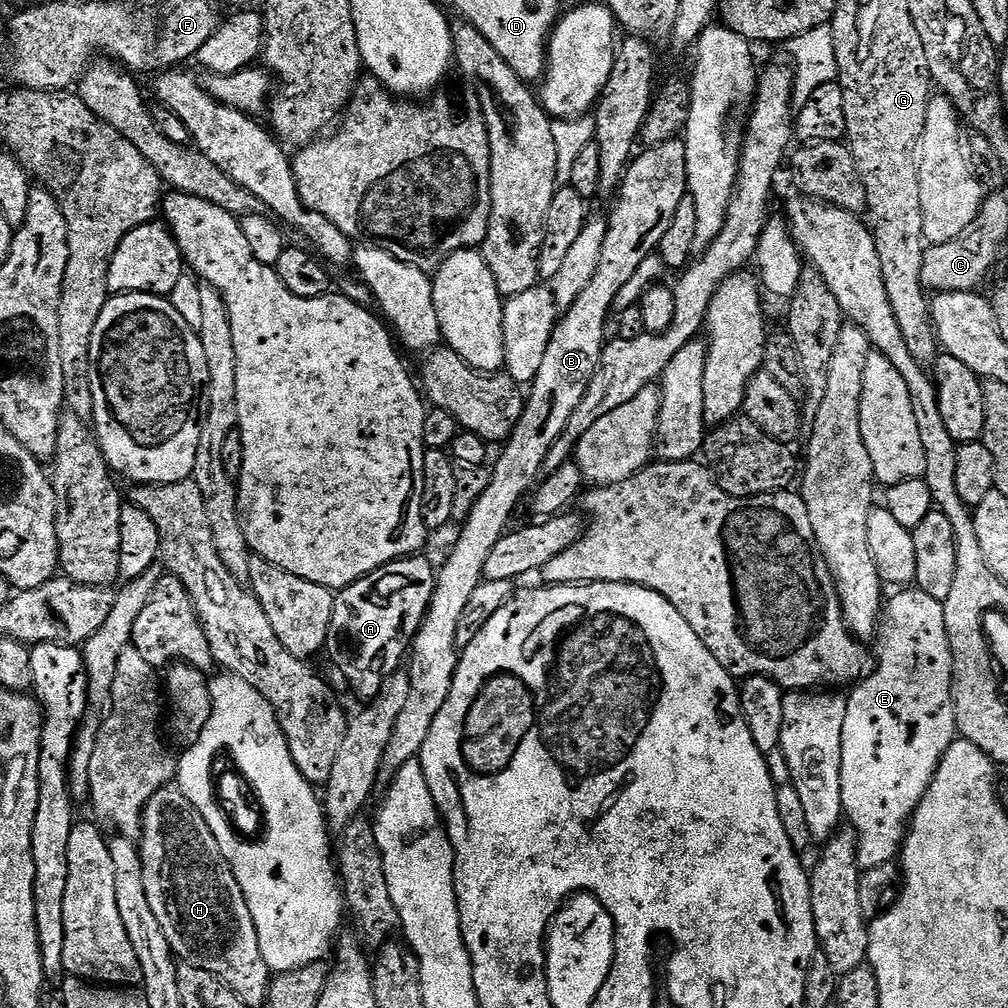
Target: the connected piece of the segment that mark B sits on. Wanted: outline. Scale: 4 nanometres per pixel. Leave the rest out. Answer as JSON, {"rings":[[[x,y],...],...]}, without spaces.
{"rings":[[[677,138],[657,148],[641,151],[624,173],[618,189],[620,202],[612,218],[606,222],[608,230],[606,242],[602,244],[602,255],[598,258],[598,270],[594,270],[594,278],[590,278],[590,286],[582,290],[578,302],[574,302],[559,319],[550,346],[546,346],[538,378],[534,378],[527,389],[522,418],[518,418],[518,426],[514,426],[511,436],[501,447],[505,448],[501,450],[496,465],[495,460],[491,465],[489,485],[474,502],[468,519],[459,529],[460,537],[453,542],[452,553],[445,558],[444,565],[439,565],[436,589],[410,649],[410,663],[406,668],[410,678],[410,694],[406,694],[406,702],[394,722],[390,742],[386,742],[378,779],[381,785],[391,784],[406,762],[419,757],[430,726],[450,694],[458,659],[458,618],[462,618],[466,602],[470,602],[474,590],[478,590],[485,580],[486,558],[509,531],[508,523],[520,499],[524,495],[527,497],[537,487],[544,472],[546,454],[550,454],[550,448],[558,442],[562,430],[566,430],[570,414],[578,410],[578,402],[582,402],[598,370],[606,343],[604,331],[608,328],[608,316],[612,312],[614,298],[618,298],[618,290],[622,290],[622,286],[638,274],[638,266],[642,266],[642,262],[646,262],[646,258],[659,249],[666,230],[670,230],[670,222],[674,222],[674,214],[678,214],[678,202],[682,202],[686,195],[688,175],[683,139]]]}

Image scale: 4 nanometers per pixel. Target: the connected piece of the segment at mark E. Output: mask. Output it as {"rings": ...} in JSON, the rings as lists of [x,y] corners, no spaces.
{"rings":[[[908,586],[903,590],[893,592],[896,593],[893,596],[891,593],[887,597],[886,607],[882,612],[882,636],[884,632],[884,645],[880,648],[880,665],[868,677],[865,675],[851,689],[851,691],[853,690],[852,693],[847,693],[848,705],[846,706],[846,718],[844,723],[842,723],[841,806],[846,813],[847,823],[856,834],[856,857],[858,858],[861,869],[890,864],[899,857],[904,837],[908,834],[908,825],[912,816],[916,813],[918,805],[924,801],[926,790],[938,770],[940,759],[943,758],[945,750],[952,745],[952,741],[957,739],[958,736],[956,719],[954,718],[954,706],[952,705],[952,673],[954,671],[954,661],[952,658],[950,638],[946,634],[944,605],[941,601],[930,598],[930,594],[926,594],[921,588],[915,586]]]}

